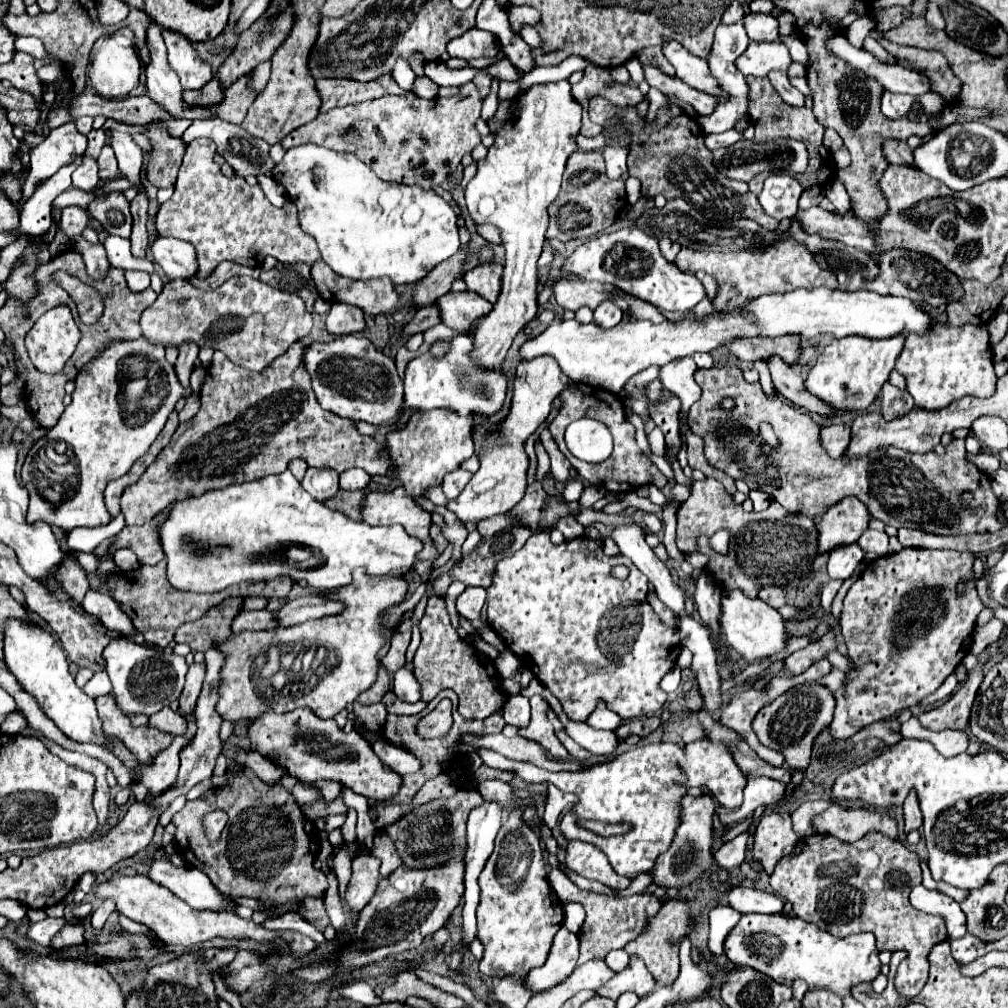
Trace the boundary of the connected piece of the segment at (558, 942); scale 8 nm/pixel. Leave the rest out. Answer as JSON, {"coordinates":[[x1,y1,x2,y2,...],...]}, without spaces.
{"coordinates":[[561,927,555,935,555,943,549,951,549,959,545,961,543,967,531,969,523,977,523,985,531,993,541,993,555,987,557,983,563,983,563,979,567,979,573,973,577,957,579,957,577,935,571,933,567,927]]}

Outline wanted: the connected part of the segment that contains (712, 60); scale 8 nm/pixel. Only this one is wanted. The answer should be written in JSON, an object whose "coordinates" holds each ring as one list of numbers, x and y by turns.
{"coordinates":[[737,21,733,25,719,25,717,27,715,41,713,41,713,47,711,47,711,53,709,53,707,61,709,61,711,75,717,79,721,91,725,91,727,97,719,97,719,103,715,105,713,113,697,117,697,123,699,123,699,127,705,133,725,133,729,129,735,129,735,125,747,117,747,109,749,109,749,85,745,81,745,75,735,65,737,57,747,49,747,45,749,45,749,37,745,33,743,21]]}

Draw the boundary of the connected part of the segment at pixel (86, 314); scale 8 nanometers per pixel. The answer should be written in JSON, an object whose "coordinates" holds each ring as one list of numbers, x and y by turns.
{"coordinates":[[57,271,53,279,57,281,57,285,63,285,63,289,73,297,73,301,77,303,79,319,85,325,91,325,99,319,99,313,103,313,103,303,99,297,95,297,95,291,91,291,91,287,85,287,85,283,79,283,79,279,71,277,65,271]]}

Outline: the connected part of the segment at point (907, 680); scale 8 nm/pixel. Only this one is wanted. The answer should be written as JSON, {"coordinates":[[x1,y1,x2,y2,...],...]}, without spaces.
{"coordinates":[[917,547,889,553,863,569,861,577,851,585,843,599,843,615,839,621,855,673,849,673,847,685,835,691,837,707,829,727,833,739,847,739,879,719,889,719,899,711,917,705,923,697,937,691,953,673,969,653,975,617,983,609,975,587,971,587,963,599,955,595,955,583,959,579,971,579,971,575,973,555,969,551,929,551]]}

